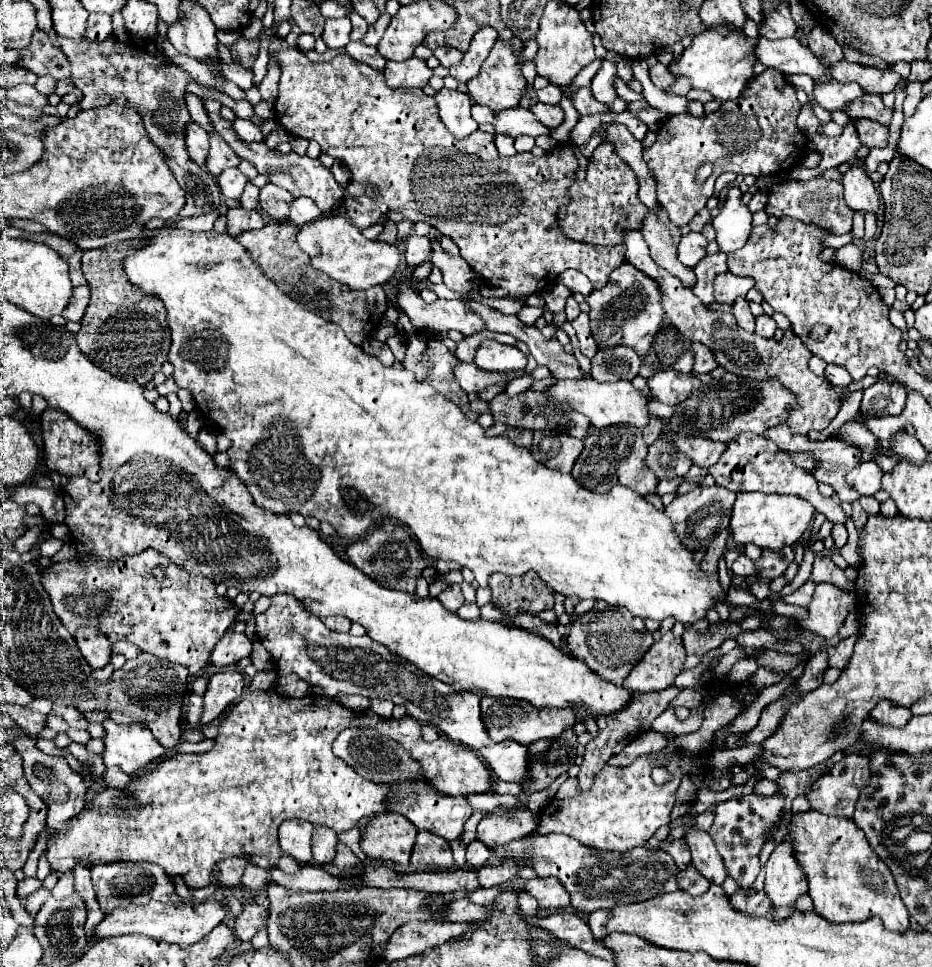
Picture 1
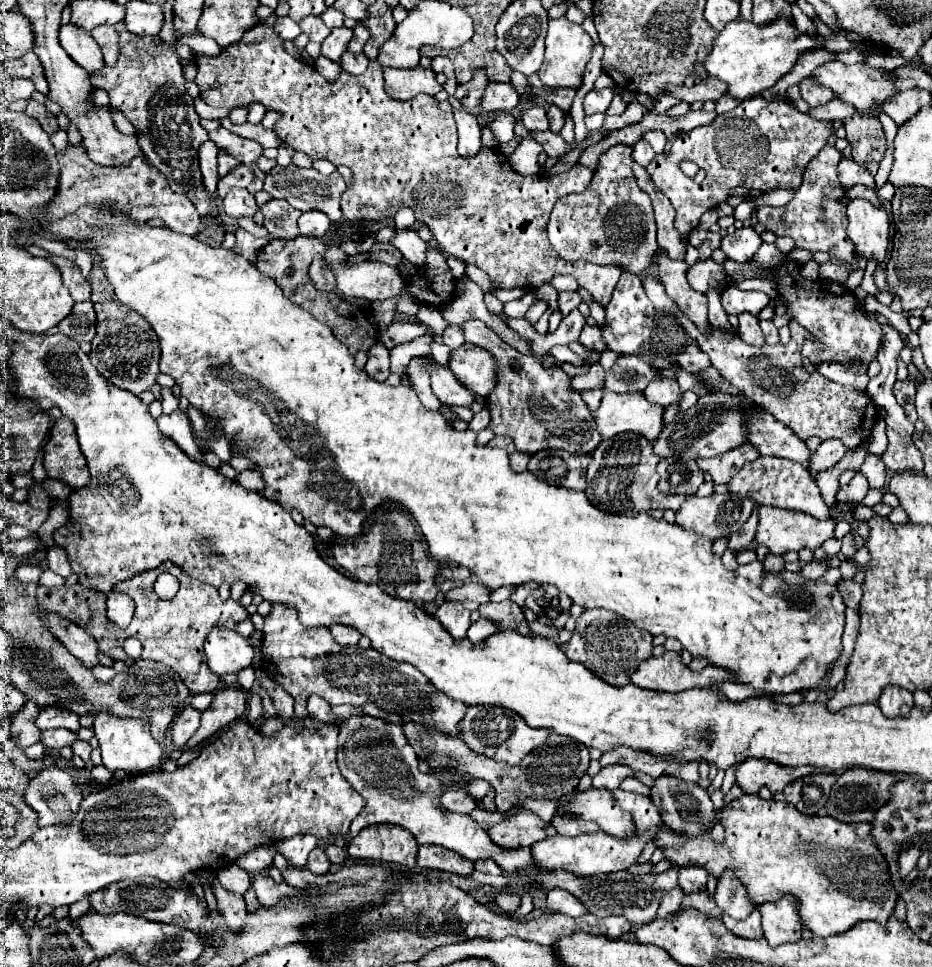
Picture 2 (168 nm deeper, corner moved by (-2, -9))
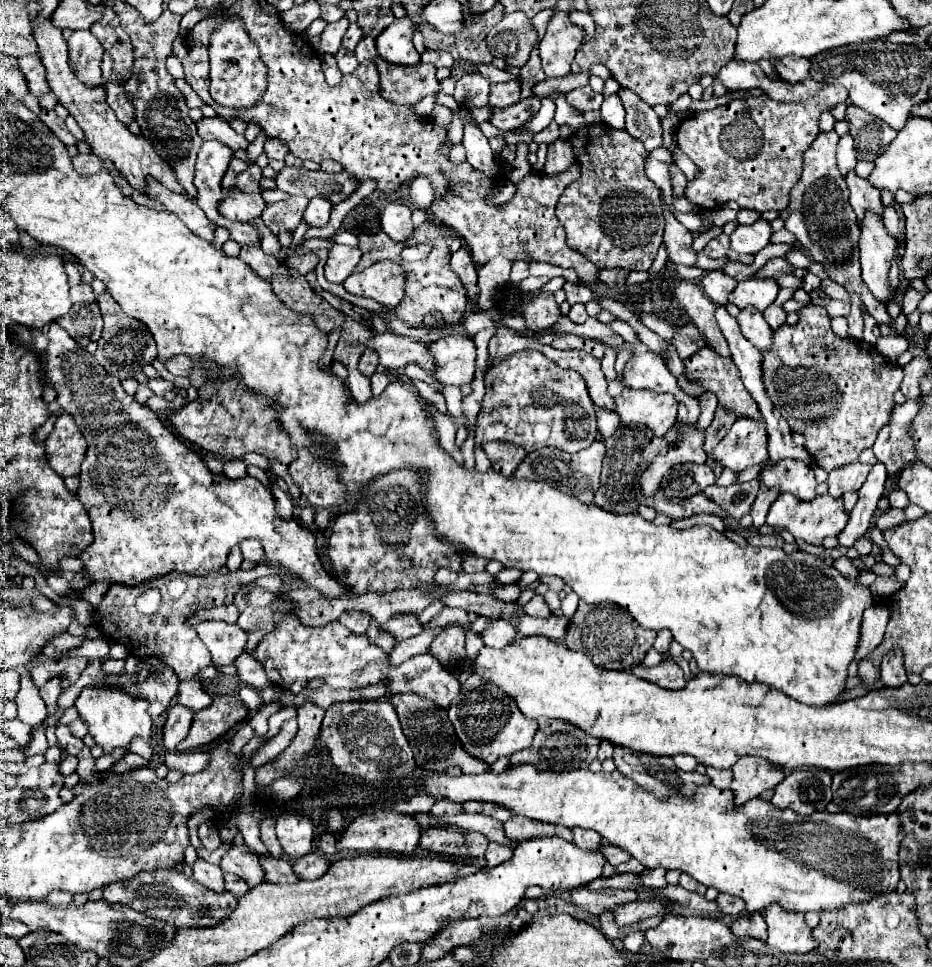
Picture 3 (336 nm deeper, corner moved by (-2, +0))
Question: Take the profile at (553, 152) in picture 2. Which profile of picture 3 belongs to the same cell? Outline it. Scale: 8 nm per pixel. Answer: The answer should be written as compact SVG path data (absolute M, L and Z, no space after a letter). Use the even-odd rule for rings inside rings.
M558 139L554 145L548 145L548 161L546 161L546 175L560 175L574 163L572 145L568 139Z

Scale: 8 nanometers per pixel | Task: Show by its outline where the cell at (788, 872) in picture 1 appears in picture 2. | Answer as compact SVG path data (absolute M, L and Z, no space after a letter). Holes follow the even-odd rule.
M780 898L776 902L766 902L758 906L762 914L762 930L764 938L770 946L778 946L784 942L800 940L802 922L796 914L796 898Z

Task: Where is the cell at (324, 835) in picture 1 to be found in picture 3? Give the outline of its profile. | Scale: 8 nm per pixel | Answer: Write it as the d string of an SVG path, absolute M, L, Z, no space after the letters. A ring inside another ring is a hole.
M308 853L300 859L296 859L292 863L292 869L296 873L298 879L304 879L304 881L312 881L316 877L322 877L326 871L328 871L328 861L322 853Z

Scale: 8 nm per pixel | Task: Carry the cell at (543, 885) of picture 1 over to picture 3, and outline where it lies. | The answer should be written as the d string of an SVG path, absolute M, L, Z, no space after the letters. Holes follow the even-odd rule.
M586 887L570 891L572 903L576 907L582 907L590 911L592 915L602 915L604 911L614 913L616 907L638 901L638 893L632 889L600 889L600 891L590 891Z

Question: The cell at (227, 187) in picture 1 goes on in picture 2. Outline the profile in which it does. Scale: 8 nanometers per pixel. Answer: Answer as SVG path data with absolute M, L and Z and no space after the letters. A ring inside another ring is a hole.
M232 188L226 198L222 200L224 212L232 218L240 218L240 216L254 216L254 212L258 210L254 196L246 190L246 188Z

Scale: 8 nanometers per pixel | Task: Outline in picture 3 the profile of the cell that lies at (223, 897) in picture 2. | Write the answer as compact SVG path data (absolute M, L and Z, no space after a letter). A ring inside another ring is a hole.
M198 859L198 863L192 867L192 877L214 891L224 891L222 881L222 869L218 865L210 865L204 859Z

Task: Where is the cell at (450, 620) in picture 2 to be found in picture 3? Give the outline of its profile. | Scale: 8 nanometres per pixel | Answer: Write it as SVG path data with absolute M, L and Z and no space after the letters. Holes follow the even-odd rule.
M448 625L430 645L428 649L430 655L434 655L444 669L452 665L452 661L464 661L466 651L464 651L464 629L458 625Z

